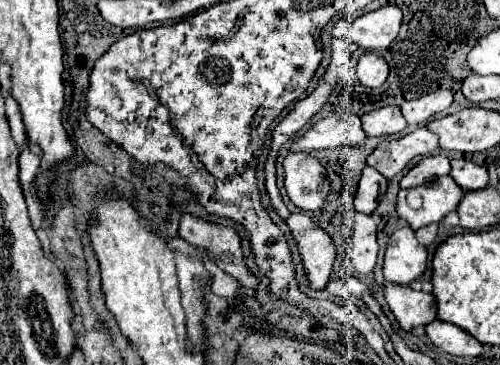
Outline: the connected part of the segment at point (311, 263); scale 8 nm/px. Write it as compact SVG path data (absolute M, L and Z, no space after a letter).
M291 214L285 222L291 230L293 240L297 242L301 264L309 280L309 288L323 290L329 282L335 260L333 240L305 214Z

